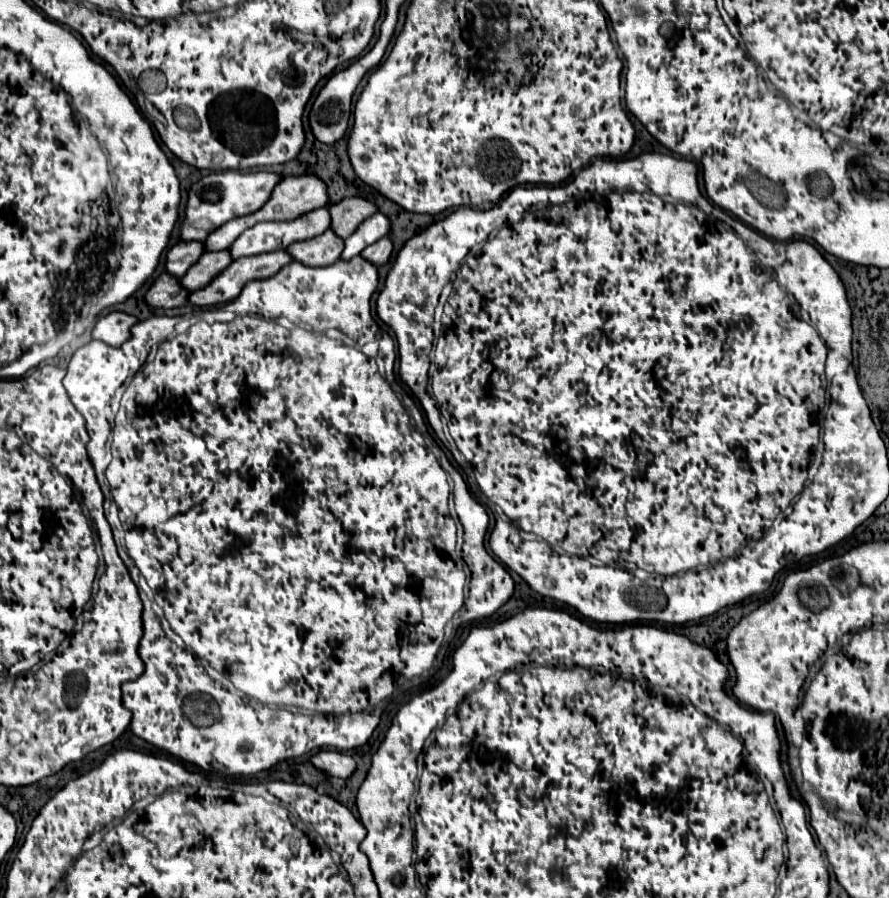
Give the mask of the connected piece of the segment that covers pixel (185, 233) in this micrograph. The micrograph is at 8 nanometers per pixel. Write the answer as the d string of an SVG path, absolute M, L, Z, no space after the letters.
M217 171L209 173L201 181L197 181L189 191L189 201L185 209L185 221L181 225L181 239L183 241L205 241L211 231L221 227L223 223L249 215L259 211L267 199L271 197L271 191L281 181L281 175L271 171Z

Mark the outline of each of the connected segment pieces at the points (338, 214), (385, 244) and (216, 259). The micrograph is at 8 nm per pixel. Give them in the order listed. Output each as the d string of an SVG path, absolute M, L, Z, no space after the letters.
M347 197L335 205L329 205L329 209L331 209L331 229L335 229L335 233L339 233L339 237L343 239L353 235L361 221L377 213L377 207L363 197Z
M383 237L375 245L367 247L361 255L367 257L375 265L385 265L391 259L391 253L393 253L393 241L391 241L391 237Z
M229 249L223 251L207 251L201 255L201 259L185 273L185 277L181 277L183 287L195 291L205 287L207 283L213 281L213 277L217 277L223 269L227 269L227 265L231 263L231 253Z

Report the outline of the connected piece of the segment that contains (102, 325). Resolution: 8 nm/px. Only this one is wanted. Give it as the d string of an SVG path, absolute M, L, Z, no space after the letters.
M113 311L105 317L101 317L93 329L93 339L99 339L111 347L121 347L129 337L131 337L131 327L139 319L123 313L123 311Z

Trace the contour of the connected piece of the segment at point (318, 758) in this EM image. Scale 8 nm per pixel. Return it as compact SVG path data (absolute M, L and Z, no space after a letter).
M327 749L319 751L317 755L313 755L311 761L319 771L331 777L339 777L339 779L349 779L357 769L355 759L339 751L327 751Z

